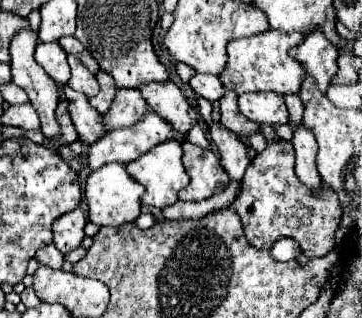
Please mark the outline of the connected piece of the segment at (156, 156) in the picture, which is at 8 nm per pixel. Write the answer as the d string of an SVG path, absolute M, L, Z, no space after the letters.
M167 139L159 145L155 145L151 151L147 151L145 155L141 155L133 163L129 163L125 169L137 183L141 183L145 187L145 195L141 197L143 205L153 205L153 207L165 209L165 207L173 205L175 201L179 201L177 193L189 185L189 175L185 173L185 167L181 163L181 143L175 139Z

